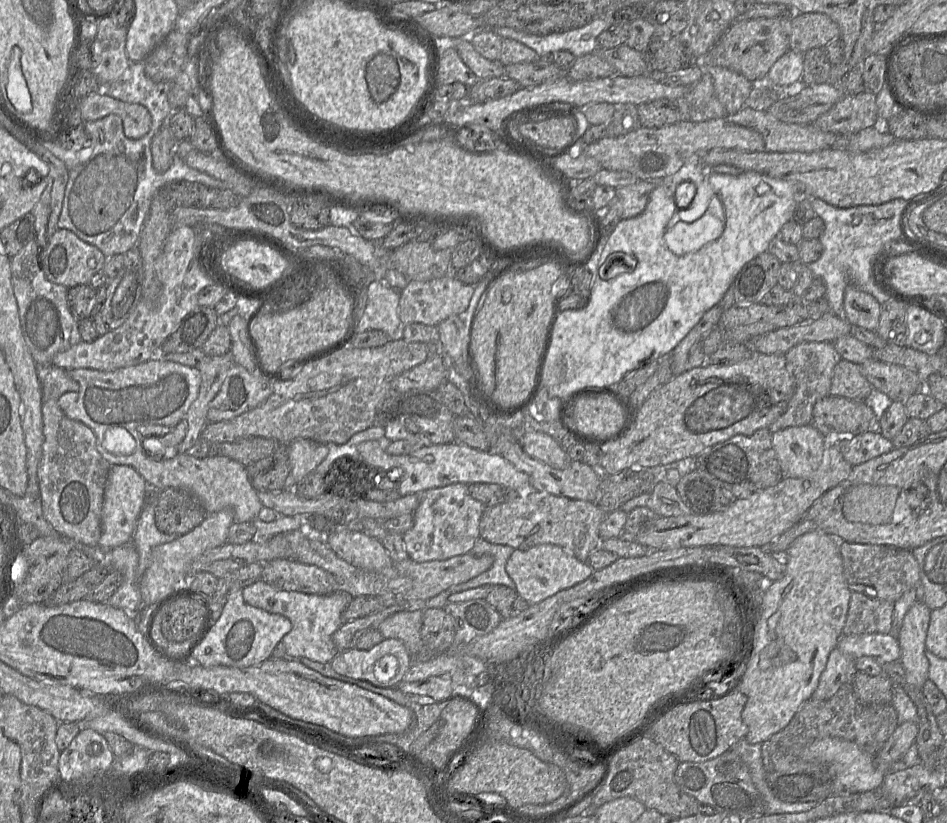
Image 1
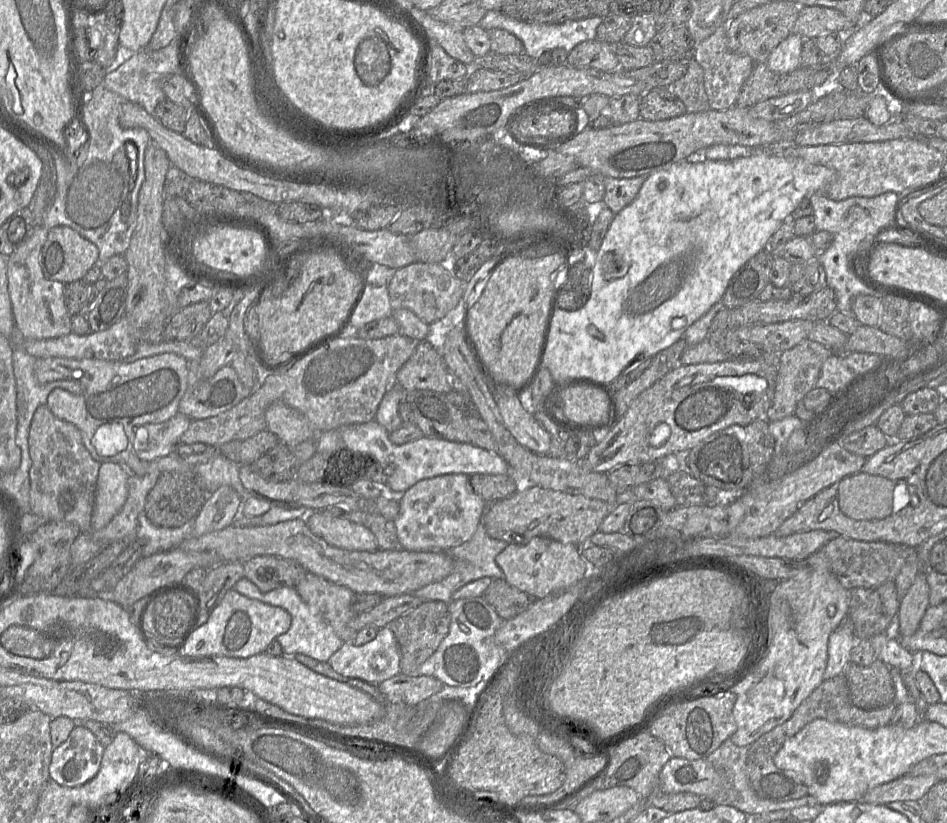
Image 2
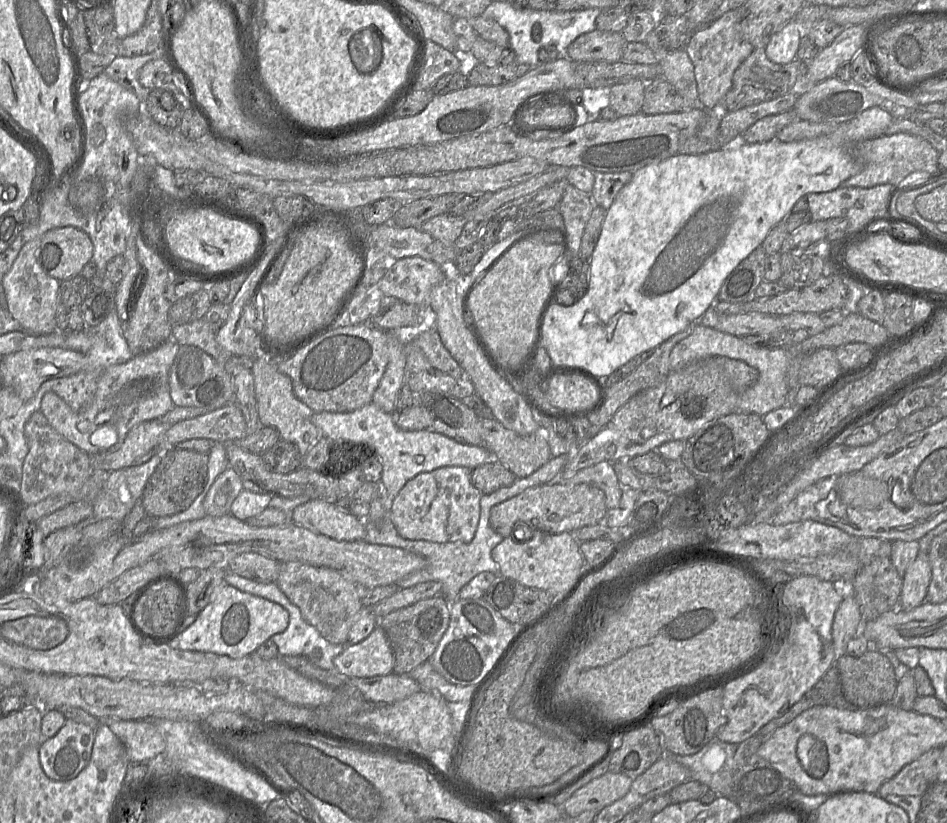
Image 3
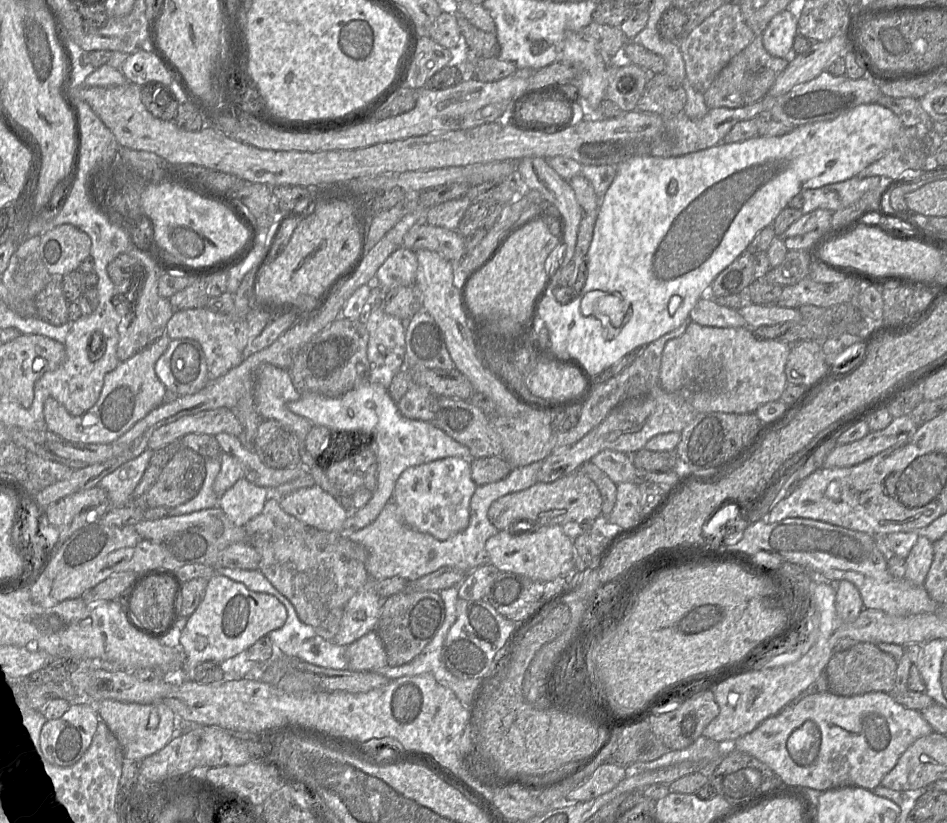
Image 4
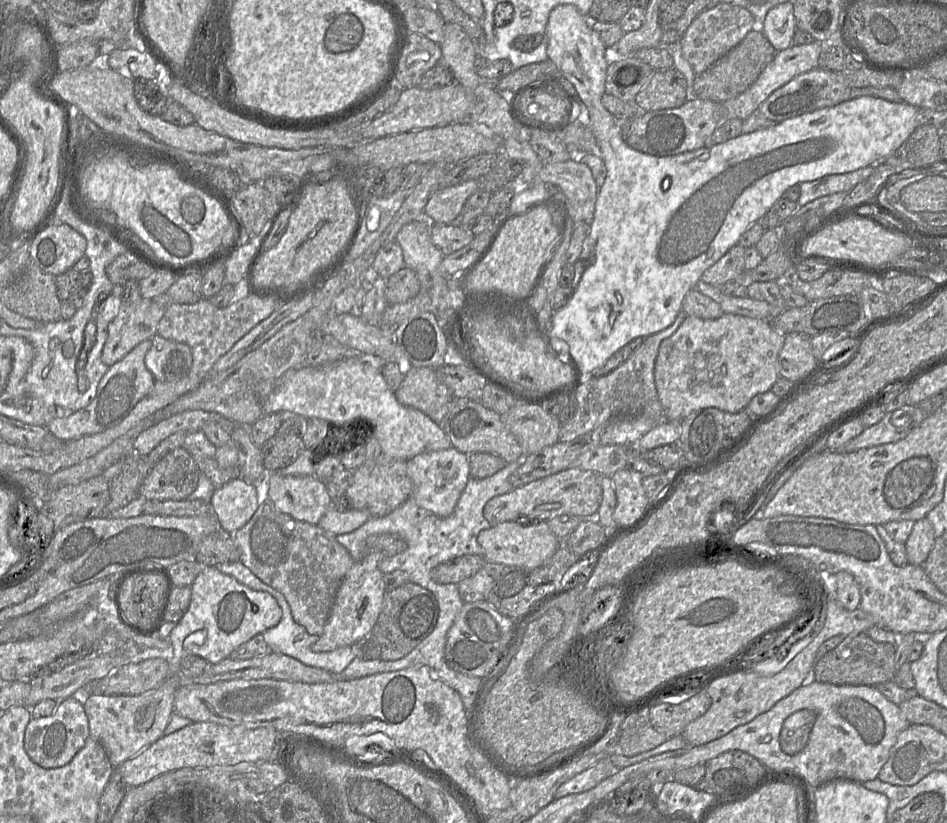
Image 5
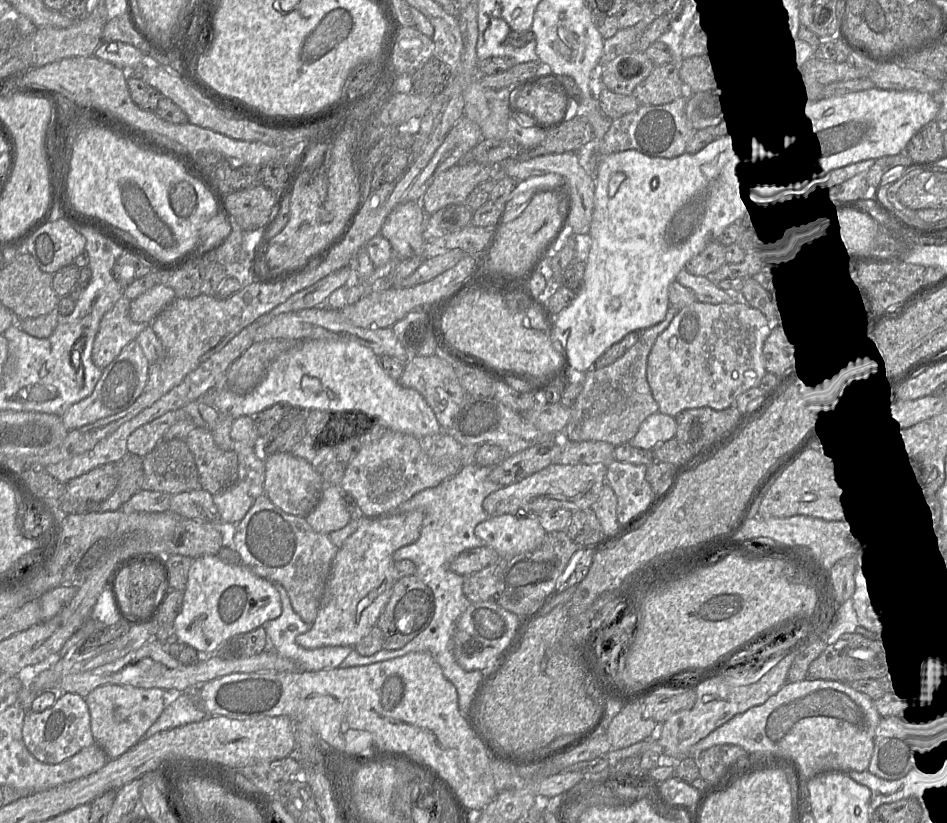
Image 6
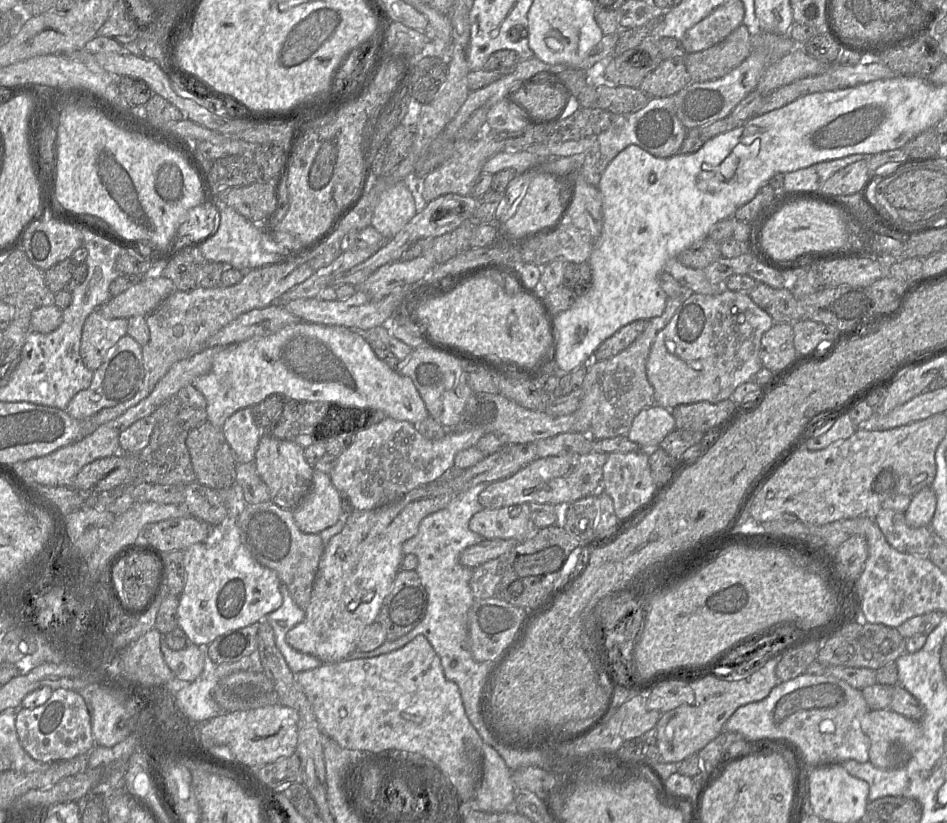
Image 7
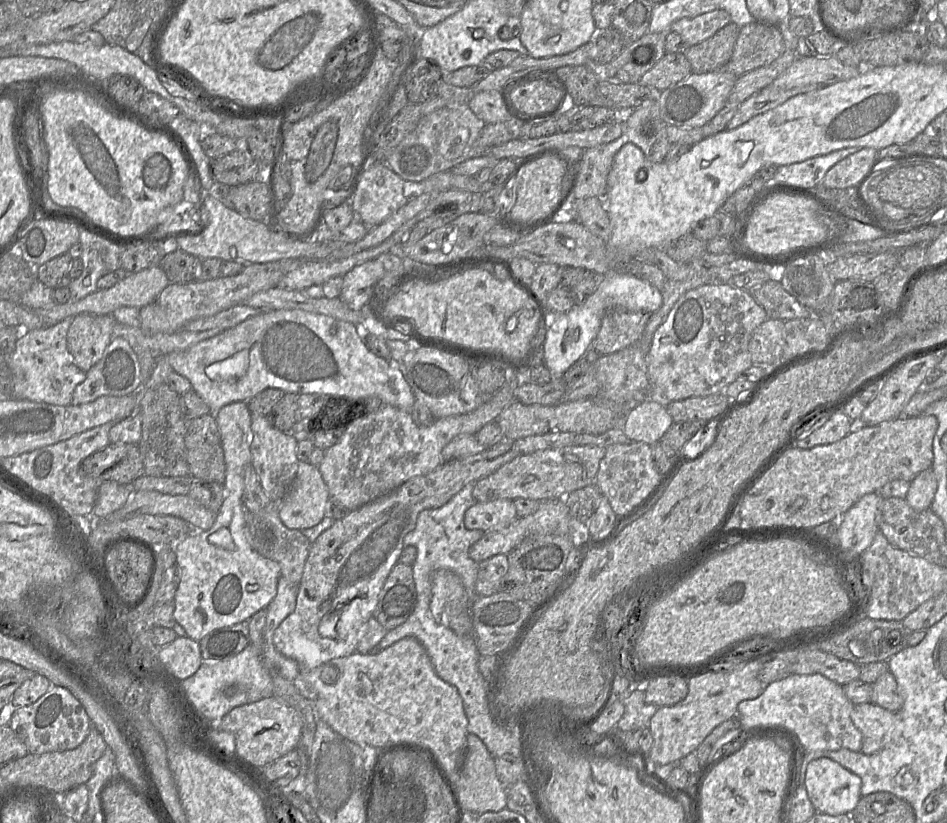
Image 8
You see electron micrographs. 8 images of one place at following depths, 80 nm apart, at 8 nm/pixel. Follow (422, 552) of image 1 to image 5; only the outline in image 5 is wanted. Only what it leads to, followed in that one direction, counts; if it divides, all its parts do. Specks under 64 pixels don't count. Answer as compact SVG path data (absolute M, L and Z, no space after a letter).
M455 447L424 452L407 461L407 475L413 483L411 497L417 505L439 517L451 515L470 479L469 455Z

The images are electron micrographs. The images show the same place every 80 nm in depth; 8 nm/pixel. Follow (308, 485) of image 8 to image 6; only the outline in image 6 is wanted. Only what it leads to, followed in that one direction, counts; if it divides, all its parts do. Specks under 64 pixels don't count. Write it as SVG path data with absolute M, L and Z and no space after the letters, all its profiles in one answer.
M324 483L317 505L305 519L314 531L329 534L345 527L352 516L341 500L340 488Z

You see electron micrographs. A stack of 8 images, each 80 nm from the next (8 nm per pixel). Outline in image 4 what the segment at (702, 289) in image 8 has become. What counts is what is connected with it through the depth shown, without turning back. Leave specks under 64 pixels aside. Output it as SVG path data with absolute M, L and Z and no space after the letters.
M692 321L681 336L665 344L659 385L666 392L682 394L697 412L755 413L760 405L780 399L788 383L785 366L791 346L757 338L750 327L712 327Z

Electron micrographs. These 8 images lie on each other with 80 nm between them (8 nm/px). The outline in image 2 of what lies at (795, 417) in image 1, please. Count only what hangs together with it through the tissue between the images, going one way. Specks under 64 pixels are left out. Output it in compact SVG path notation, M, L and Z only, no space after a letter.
M806 339L796 346L779 353L779 371L772 404L767 412L767 420L777 421L795 414L797 403L812 389L817 387L821 367L825 360L833 354L819 342Z

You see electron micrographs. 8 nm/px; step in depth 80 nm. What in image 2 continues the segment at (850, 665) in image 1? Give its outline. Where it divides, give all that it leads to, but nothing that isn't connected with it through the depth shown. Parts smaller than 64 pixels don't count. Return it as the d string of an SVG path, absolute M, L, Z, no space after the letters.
M845 619L830 635L828 641L828 660L823 674L823 680L843 674L851 661L851 649L856 643L852 624Z

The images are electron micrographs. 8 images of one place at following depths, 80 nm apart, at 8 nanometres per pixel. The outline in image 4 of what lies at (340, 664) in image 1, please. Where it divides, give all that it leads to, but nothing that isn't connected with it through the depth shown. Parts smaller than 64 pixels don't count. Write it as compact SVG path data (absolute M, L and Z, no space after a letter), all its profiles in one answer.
M372 630L347 646L346 661L351 671L376 671L387 666L385 648L377 632Z

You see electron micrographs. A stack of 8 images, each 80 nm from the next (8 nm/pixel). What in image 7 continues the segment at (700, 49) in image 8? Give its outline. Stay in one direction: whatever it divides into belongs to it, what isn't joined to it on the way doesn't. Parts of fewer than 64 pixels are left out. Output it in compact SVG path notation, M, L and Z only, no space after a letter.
M741 24L718 44L699 52L686 53L684 61L691 80L705 82L725 76L739 66L751 54L751 51L752 34L745 25Z

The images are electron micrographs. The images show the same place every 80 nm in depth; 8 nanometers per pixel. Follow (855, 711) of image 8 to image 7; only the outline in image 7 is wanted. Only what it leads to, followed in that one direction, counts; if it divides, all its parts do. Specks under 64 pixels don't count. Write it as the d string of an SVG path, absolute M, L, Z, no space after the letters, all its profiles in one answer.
M870 709L862 718L862 728L870 741L869 761L880 769L891 770L905 767L921 746L923 733L919 722L891 709Z

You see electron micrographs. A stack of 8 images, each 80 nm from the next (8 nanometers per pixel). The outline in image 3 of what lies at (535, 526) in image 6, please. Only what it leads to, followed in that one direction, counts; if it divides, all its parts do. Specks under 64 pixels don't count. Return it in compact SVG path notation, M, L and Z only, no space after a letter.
M529 531L524 534L525 542L513 541L507 537L492 550L492 558L500 567L500 574L530 587L549 593L567 595L576 591L580 581L590 566L580 551L580 543L572 533L559 534L544 531Z

